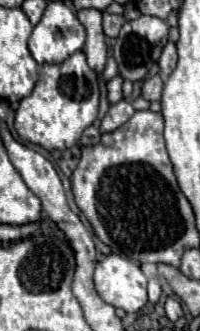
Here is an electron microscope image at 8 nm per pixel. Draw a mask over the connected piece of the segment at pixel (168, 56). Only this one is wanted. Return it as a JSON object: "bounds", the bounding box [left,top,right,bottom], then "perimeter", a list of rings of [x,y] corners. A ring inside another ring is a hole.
{"bounds":[158,41,178,79],"perimeter":[[[168,41],[166,47],[164,47],[164,51],[162,51],[162,55],[160,55],[160,61],[158,61],[160,73],[162,73],[164,79],[166,79],[166,75],[170,75],[170,71],[174,69],[176,59],[178,59],[178,55],[176,55],[176,45],[174,45],[172,41]]]}

